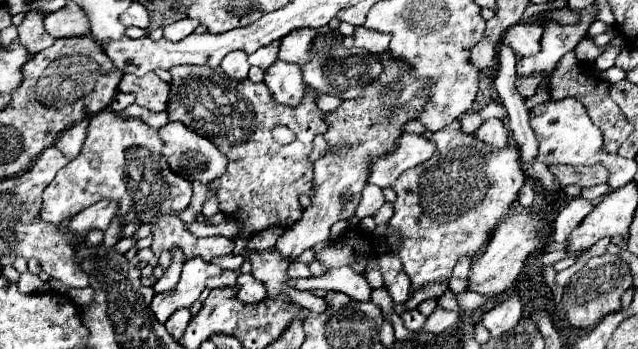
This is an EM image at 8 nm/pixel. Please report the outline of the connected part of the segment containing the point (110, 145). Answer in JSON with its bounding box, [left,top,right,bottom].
[42,113,234,263]

